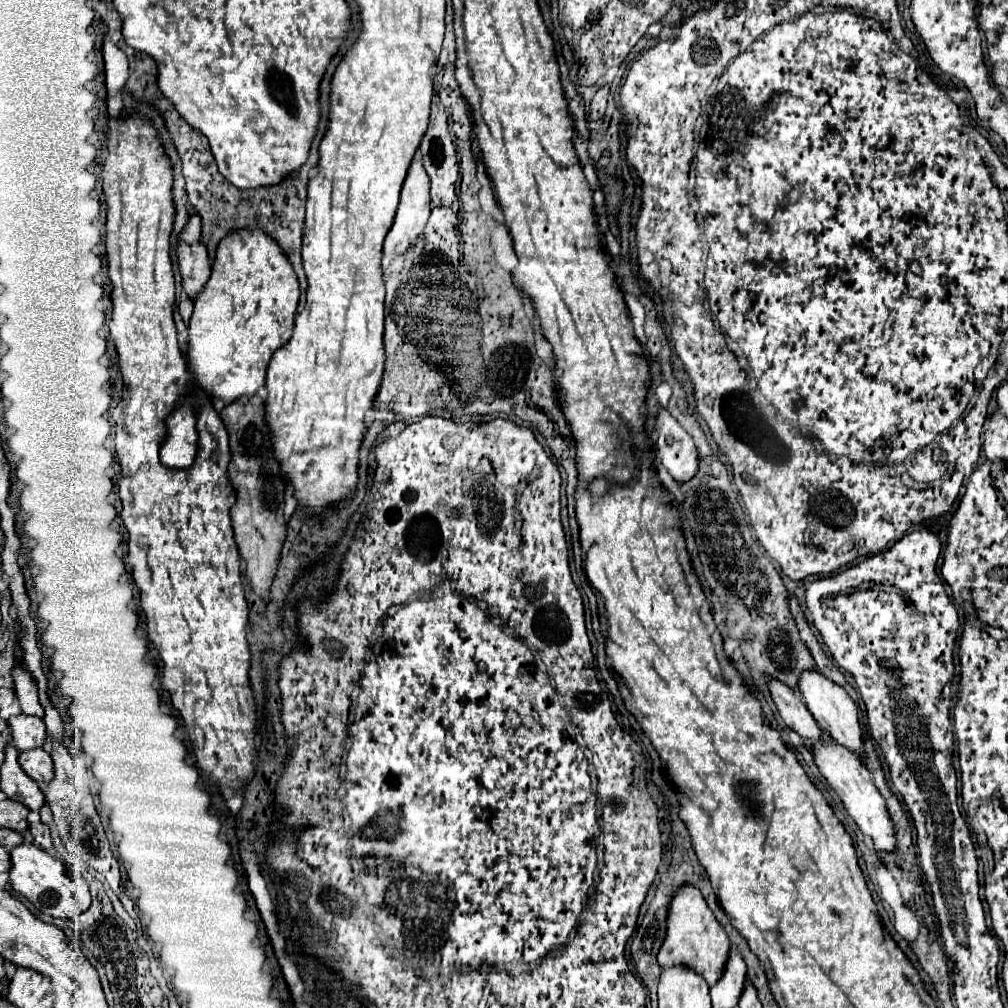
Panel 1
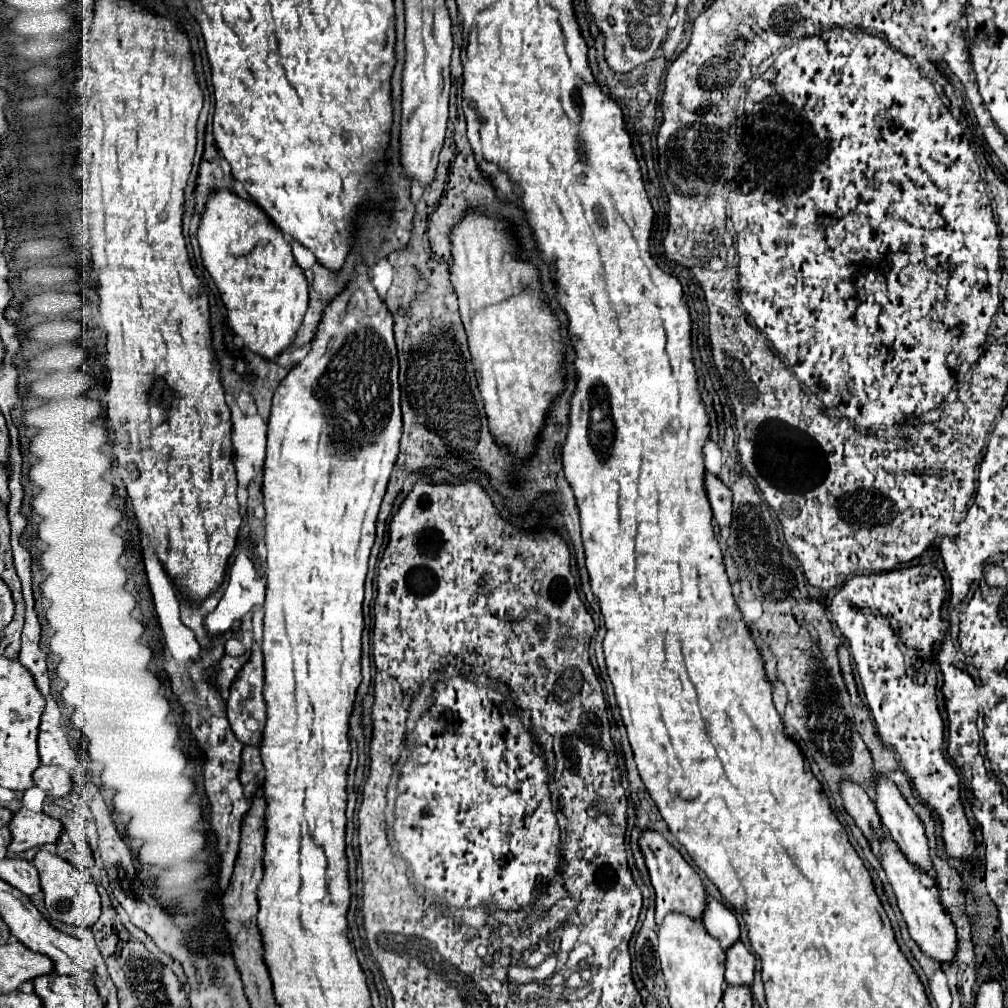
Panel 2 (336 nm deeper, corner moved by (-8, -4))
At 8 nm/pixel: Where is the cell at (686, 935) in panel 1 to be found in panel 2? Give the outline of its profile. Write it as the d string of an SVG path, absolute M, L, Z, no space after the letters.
M641 832L639 834L639 848L645 858L645 866L649 870L651 886L655 888L655 920L657 924L663 922L665 914L669 912L681 912L695 920L701 920L703 908L705 908L705 886L699 878L699 874L687 864L687 860L679 854L675 846L671 846L659 832Z

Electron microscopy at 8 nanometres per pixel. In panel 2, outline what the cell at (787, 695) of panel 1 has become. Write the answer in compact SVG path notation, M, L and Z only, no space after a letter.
M847 780L841 786L841 796L843 796L845 810L853 816L857 828L861 828L863 836L877 850L879 842L885 838L885 830L883 830L881 818L877 816L877 810L875 810L875 804L871 802L871 798L867 796L867 792L861 786L851 784Z

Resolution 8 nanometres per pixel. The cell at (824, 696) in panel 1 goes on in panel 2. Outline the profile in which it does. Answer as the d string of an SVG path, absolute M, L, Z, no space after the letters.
M879 776L875 780L875 798L873 798L875 806L877 806L877 812L881 816L881 822L883 826L887 828L887 832L891 834L891 838L897 842L897 846L901 848L903 856L913 864L917 866L921 872L929 874L929 876L935 876L933 872L933 862L931 862L931 856L929 856L929 844L927 844L927 836L925 836L925 828L921 824L921 820L917 818L917 814L911 810L911 806L905 802L905 798L901 796L901 792L897 790L897 786Z

